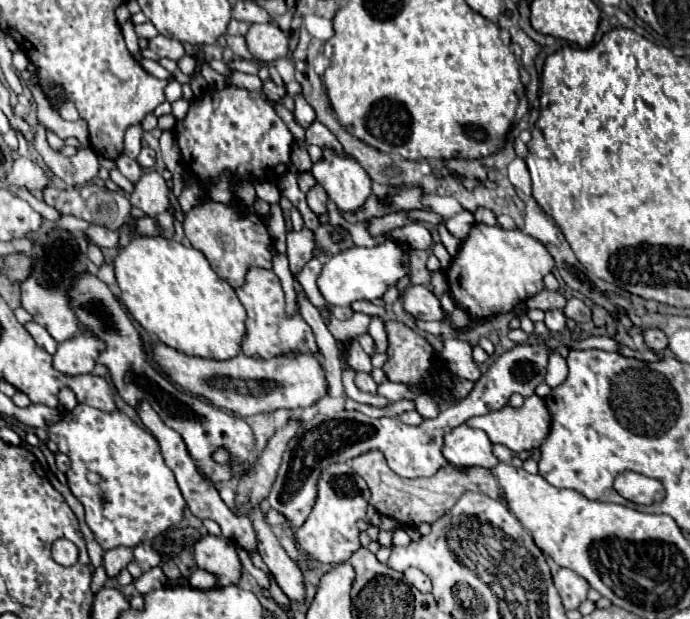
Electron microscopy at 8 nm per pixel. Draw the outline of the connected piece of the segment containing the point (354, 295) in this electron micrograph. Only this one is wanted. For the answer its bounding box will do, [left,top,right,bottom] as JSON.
[316,242,408,306]

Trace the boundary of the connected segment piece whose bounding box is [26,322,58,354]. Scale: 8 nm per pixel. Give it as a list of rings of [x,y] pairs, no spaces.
[[[28,322],[26,324],[26,330],[28,330],[28,334],[34,338],[34,342],[40,346],[40,348],[44,348],[48,354],[52,354],[52,352],[56,352],[56,340],[52,340],[52,336],[44,330],[44,328],[40,328],[40,324],[36,324],[36,322]]]

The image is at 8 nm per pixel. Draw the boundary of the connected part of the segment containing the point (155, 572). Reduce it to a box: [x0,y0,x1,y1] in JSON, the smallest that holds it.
[134,568,168,596]

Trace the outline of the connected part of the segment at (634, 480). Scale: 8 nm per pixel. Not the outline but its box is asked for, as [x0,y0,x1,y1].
[614,472,664,504]

